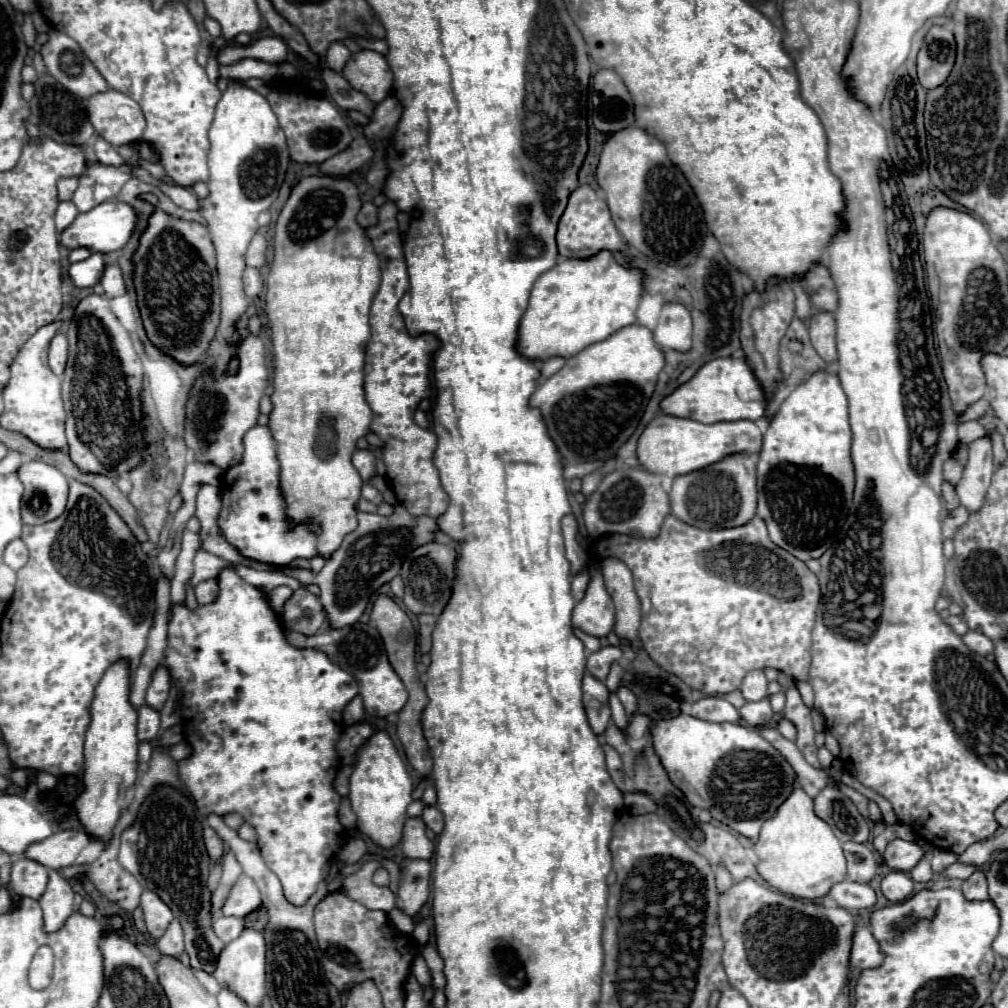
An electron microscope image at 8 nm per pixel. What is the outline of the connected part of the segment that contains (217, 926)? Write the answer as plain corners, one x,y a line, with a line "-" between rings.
220,916
212,922
212,928
216,932
216,936
228,944
234,938
240,936
240,932
246,928
246,920
244,918
236,918
236,916

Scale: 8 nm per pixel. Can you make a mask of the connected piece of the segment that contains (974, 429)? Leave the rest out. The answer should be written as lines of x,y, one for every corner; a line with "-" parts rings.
960,422
958,424
958,438
964,444
970,444
970,440
976,440
982,436
982,428
978,428
976,422

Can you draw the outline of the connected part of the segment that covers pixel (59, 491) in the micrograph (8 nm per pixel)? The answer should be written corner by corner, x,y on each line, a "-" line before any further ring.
28,460
18,470
24,484
22,522
46,524
62,516
68,502
68,478
40,460

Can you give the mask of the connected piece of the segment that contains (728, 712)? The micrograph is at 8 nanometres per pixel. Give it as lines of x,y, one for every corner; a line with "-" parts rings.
706,696
692,702
688,712
692,716
698,716
700,720
710,720
710,722
740,722
738,710
730,702
718,696

